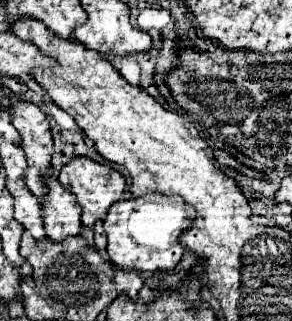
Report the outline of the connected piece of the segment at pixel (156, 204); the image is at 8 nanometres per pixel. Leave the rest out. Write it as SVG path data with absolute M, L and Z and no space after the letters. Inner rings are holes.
M148 193L144 197L114 203L104 219L110 261L120 269L138 269L142 273L172 271L184 255L178 237L192 225L192 219L194 209L180 195Z

